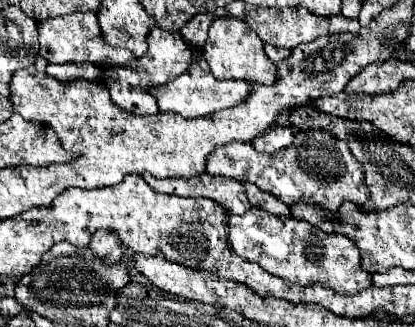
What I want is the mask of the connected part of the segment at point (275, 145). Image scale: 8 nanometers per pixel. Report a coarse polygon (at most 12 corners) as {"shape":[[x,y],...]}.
{"shape":[[270,128],[252,140],[258,152],[274,154],[294,140],[292,128]]}

